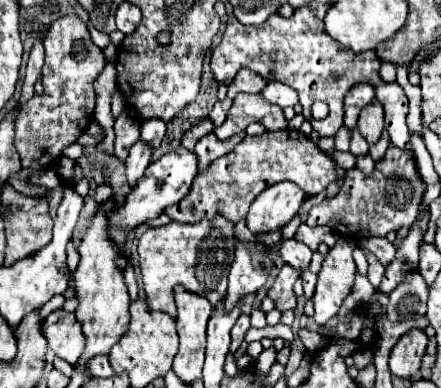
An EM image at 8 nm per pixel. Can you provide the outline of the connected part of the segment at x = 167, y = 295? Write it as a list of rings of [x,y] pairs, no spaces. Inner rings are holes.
[[[216,215],[208,223],[176,223],[170,221],[164,227],[152,227],[148,229],[138,243],[138,253],[140,253],[140,269],[142,269],[142,281],[144,281],[144,291],[146,291],[146,301],[150,311],[164,311],[174,317],[174,295],[172,289],[174,285],[184,285],[188,291],[204,295],[212,305],[218,303],[226,295],[226,283],[228,283],[228,267],[234,259],[234,223],[224,219],[222,215]]]

